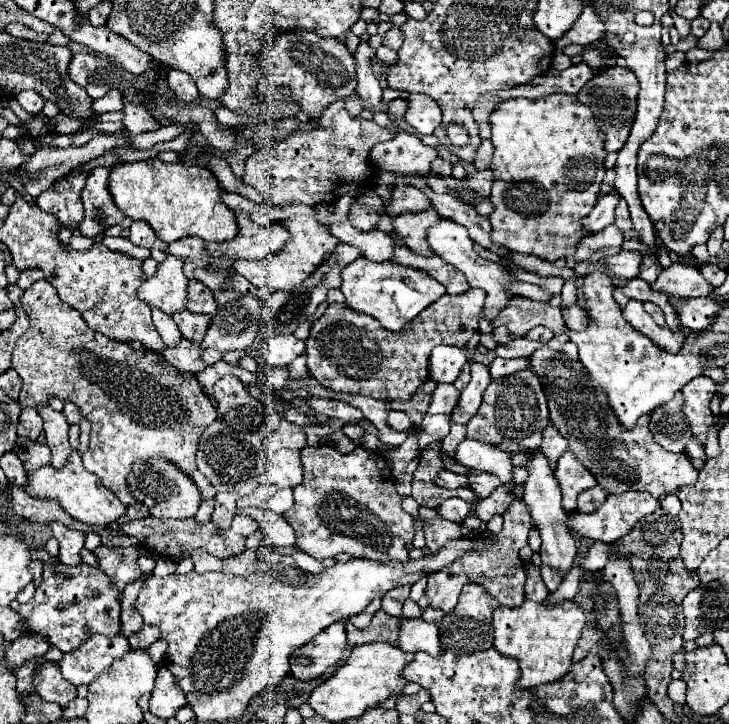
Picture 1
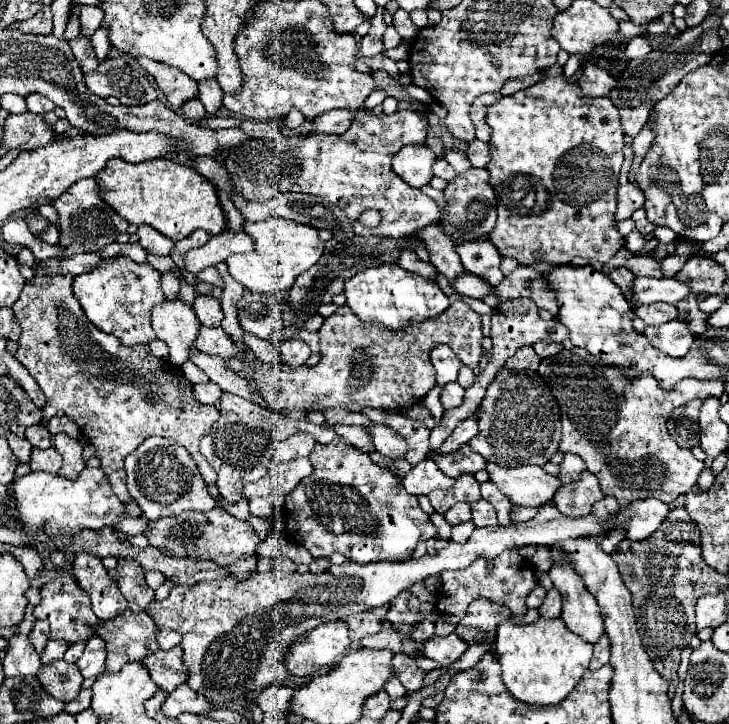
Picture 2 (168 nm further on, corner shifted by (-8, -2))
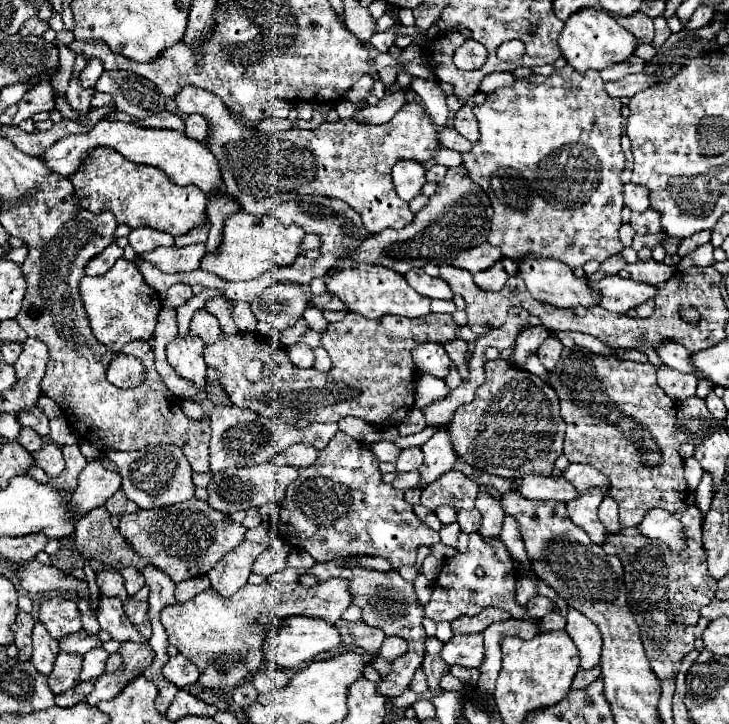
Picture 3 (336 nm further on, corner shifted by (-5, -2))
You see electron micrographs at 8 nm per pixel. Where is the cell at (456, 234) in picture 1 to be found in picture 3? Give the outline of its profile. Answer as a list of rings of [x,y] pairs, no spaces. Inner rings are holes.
[[[485,242],[481,246],[473,246],[465,252],[461,252],[453,260],[453,266],[465,268],[471,274],[477,274],[477,272],[487,270],[489,266],[493,266],[497,260],[501,260],[501,250],[497,250],[497,246],[491,246],[489,242]]]

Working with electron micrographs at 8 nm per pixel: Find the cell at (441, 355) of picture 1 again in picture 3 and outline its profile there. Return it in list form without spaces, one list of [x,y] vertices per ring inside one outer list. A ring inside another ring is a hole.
[[[437,342],[419,344],[413,350],[413,362],[415,362],[417,370],[427,372],[437,378],[445,378],[449,374],[449,364],[451,364],[445,348]]]

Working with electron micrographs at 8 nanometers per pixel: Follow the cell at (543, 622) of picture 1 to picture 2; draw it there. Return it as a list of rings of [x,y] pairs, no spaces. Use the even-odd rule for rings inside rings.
[[[538,618],[534,624],[512,624],[510,620],[502,620],[496,632],[496,656],[502,666],[502,682],[512,698],[524,704],[546,706],[546,704],[560,704],[578,684],[582,674],[586,672],[592,660],[592,646],[584,642],[580,636],[570,632],[562,618],[544,620]]]

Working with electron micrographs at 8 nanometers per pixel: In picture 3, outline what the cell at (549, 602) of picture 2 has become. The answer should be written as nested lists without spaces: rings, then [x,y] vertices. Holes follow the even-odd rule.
[[[549,612],[547,616],[541,618],[541,624],[539,624],[539,630],[561,630],[565,626],[565,618],[557,612]]]

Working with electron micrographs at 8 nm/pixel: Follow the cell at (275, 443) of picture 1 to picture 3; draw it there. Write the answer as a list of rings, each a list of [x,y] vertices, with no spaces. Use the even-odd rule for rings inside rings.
[[[293,444],[287,450],[273,456],[275,464],[293,464],[293,466],[311,466],[317,458],[317,450],[311,444]]]

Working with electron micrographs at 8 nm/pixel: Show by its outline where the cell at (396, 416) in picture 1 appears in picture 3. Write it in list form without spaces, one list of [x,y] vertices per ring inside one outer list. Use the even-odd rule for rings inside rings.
[[[318,347],[313,350],[315,352],[314,367],[318,370],[329,370],[331,368],[331,358],[323,347]]]

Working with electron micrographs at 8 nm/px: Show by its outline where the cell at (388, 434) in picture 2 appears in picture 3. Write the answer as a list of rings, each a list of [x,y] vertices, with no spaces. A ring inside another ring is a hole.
[[[405,448],[401,450],[401,454],[395,460],[395,468],[397,472],[409,472],[409,470],[417,470],[423,462],[423,452],[421,448]]]

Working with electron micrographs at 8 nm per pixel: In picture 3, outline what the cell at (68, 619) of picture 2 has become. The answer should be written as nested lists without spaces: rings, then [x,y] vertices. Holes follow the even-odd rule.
[[[49,598],[39,604],[39,622],[43,622],[53,638],[63,638],[81,630],[81,612],[73,600]]]

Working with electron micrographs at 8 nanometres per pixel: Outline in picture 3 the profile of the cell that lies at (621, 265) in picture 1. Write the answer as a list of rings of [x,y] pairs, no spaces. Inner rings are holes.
[[[647,260],[647,262],[635,262],[635,264],[627,264],[621,272],[621,278],[631,278],[635,282],[643,282],[643,284],[661,284],[665,280],[669,280],[673,276],[673,268],[667,266],[665,262],[657,262],[657,260]]]

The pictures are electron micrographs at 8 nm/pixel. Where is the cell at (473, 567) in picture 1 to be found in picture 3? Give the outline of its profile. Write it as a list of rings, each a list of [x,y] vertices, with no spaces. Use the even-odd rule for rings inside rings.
[[[473,532],[469,536],[469,548],[463,554],[455,554],[453,558],[443,562],[441,574],[437,576],[435,584],[433,584],[433,594],[431,600],[425,604],[425,616],[435,620],[435,622],[453,622],[455,618],[467,614],[473,616],[475,612],[481,612],[487,606],[495,606],[495,608],[503,608],[507,610],[513,618],[517,620],[527,620],[529,614],[527,610],[517,604],[515,600],[515,586],[517,586],[517,566],[509,554],[507,548],[491,548],[489,544],[483,542],[483,538]],[[477,568],[485,570],[485,576],[479,578],[475,574]]]

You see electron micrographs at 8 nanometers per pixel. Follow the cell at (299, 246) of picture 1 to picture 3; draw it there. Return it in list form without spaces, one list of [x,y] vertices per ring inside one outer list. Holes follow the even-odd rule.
[[[237,212],[225,220],[223,244],[217,256],[207,254],[201,260],[201,268],[217,274],[223,280],[255,280],[265,272],[277,272],[289,266],[297,256],[301,256],[301,242],[305,232],[299,226],[283,226],[273,216],[251,216]]]

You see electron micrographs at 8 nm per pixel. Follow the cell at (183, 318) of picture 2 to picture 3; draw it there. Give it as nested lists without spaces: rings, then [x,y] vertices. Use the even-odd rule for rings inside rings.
[[[187,334],[185,338],[175,336],[167,344],[169,364],[177,370],[179,376],[193,380],[199,388],[205,386],[205,370],[207,370],[207,364],[203,360],[203,346],[205,342],[201,342],[201,338],[193,334]]]

